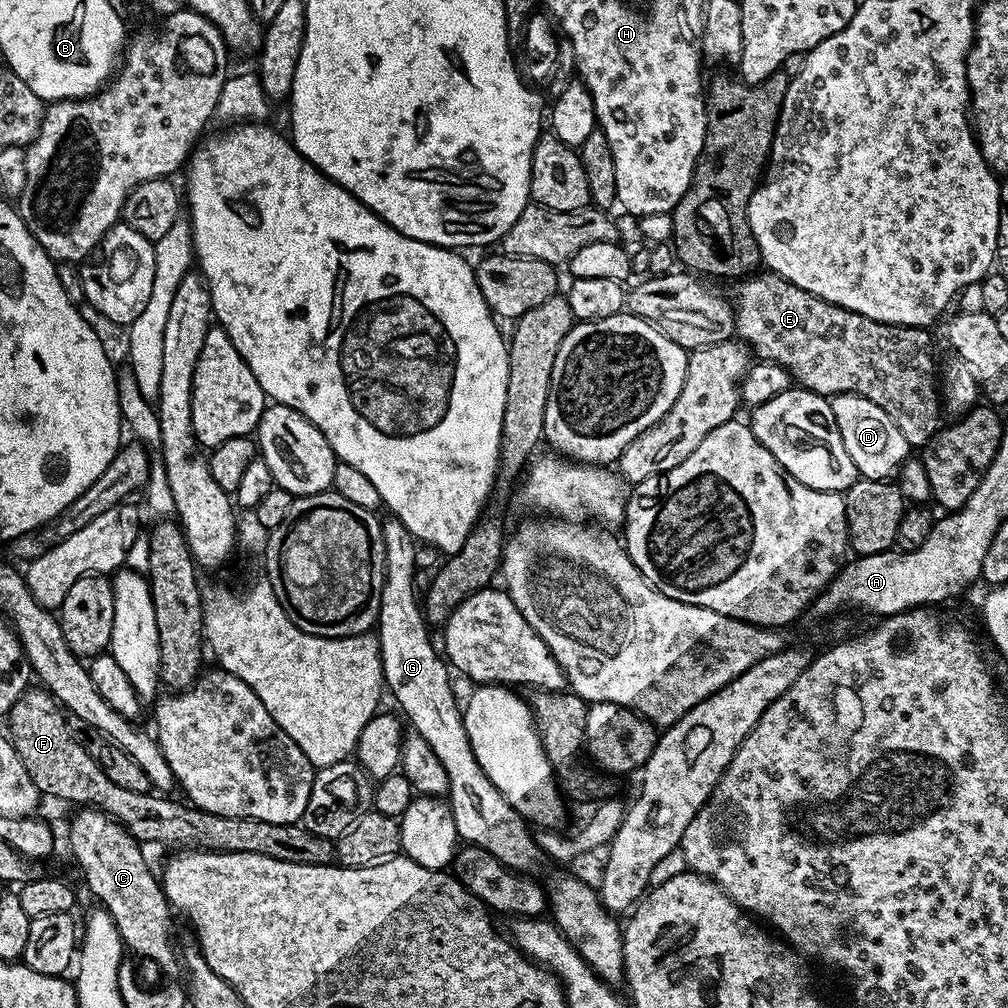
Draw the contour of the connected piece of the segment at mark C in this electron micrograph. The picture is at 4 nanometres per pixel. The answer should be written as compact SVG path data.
M84 806L72 820L72 825L68 828L68 844L72 847L72 856L80 863L80 868L84 871L84 880L88 883L88 888L97 896L99 907L105 908L114 918L114 926L118 926L120 941L129 953L136 956L149 956L152 960L157 960L168 972L179 973L182 968L178 959L178 948L172 945L172 916L173 909L164 896L164 885L154 873L148 869L148 860L144 857L145 849L139 840L136 840L123 824L107 816L99 808Z

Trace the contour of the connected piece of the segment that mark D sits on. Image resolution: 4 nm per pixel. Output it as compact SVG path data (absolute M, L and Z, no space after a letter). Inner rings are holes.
M849 392L831 397L830 403L836 429L842 434L842 446L846 446L846 454L850 454L857 473L866 480L891 481L910 458L910 446L902 430L894 426L890 414L886 414L882 406L874 406L870 398Z

